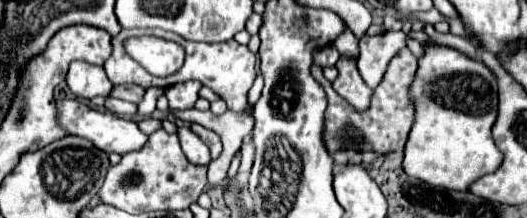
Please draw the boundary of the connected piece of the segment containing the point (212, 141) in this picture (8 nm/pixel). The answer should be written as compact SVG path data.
M192 124L190 128L192 128L192 130L204 140L204 144L210 148L210 156L212 156L212 160L216 160L216 158L220 156L220 152L222 152L222 146L220 146L220 138L218 138L218 134L214 134L212 130L208 130L208 128L200 126L200 124Z

